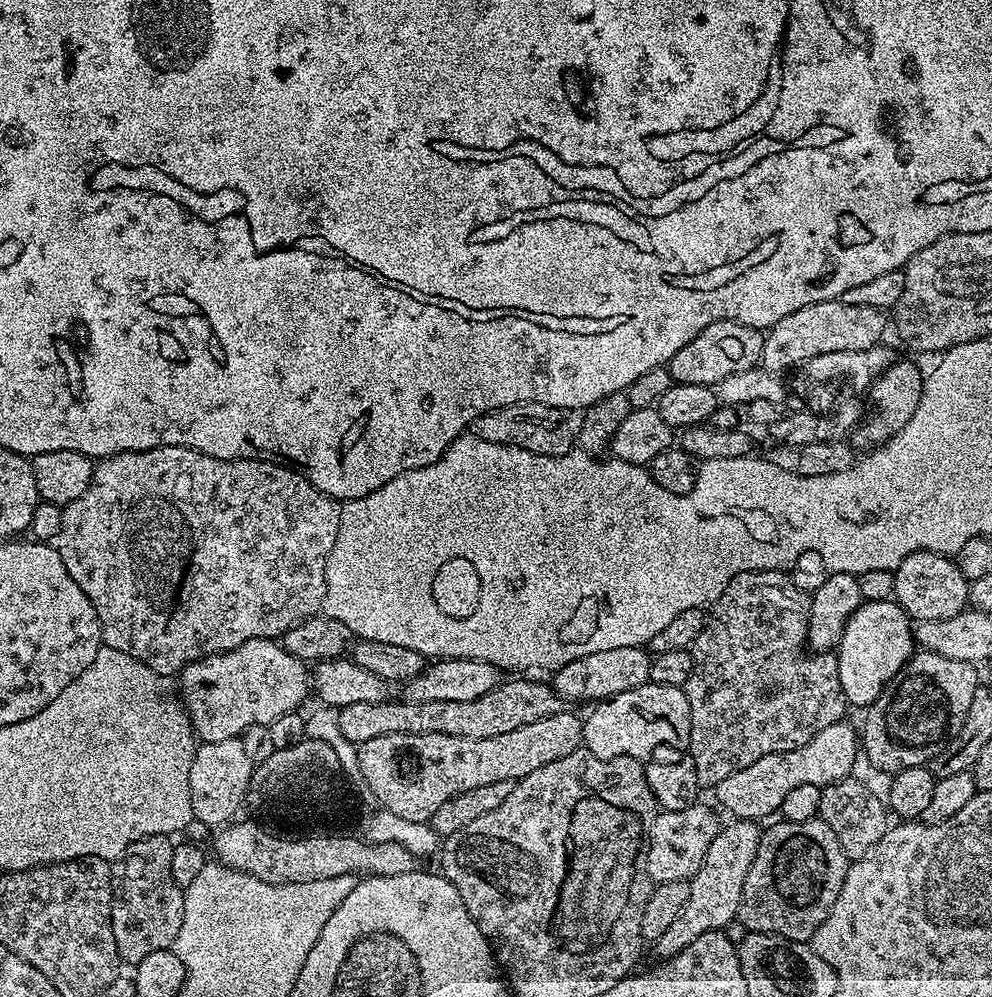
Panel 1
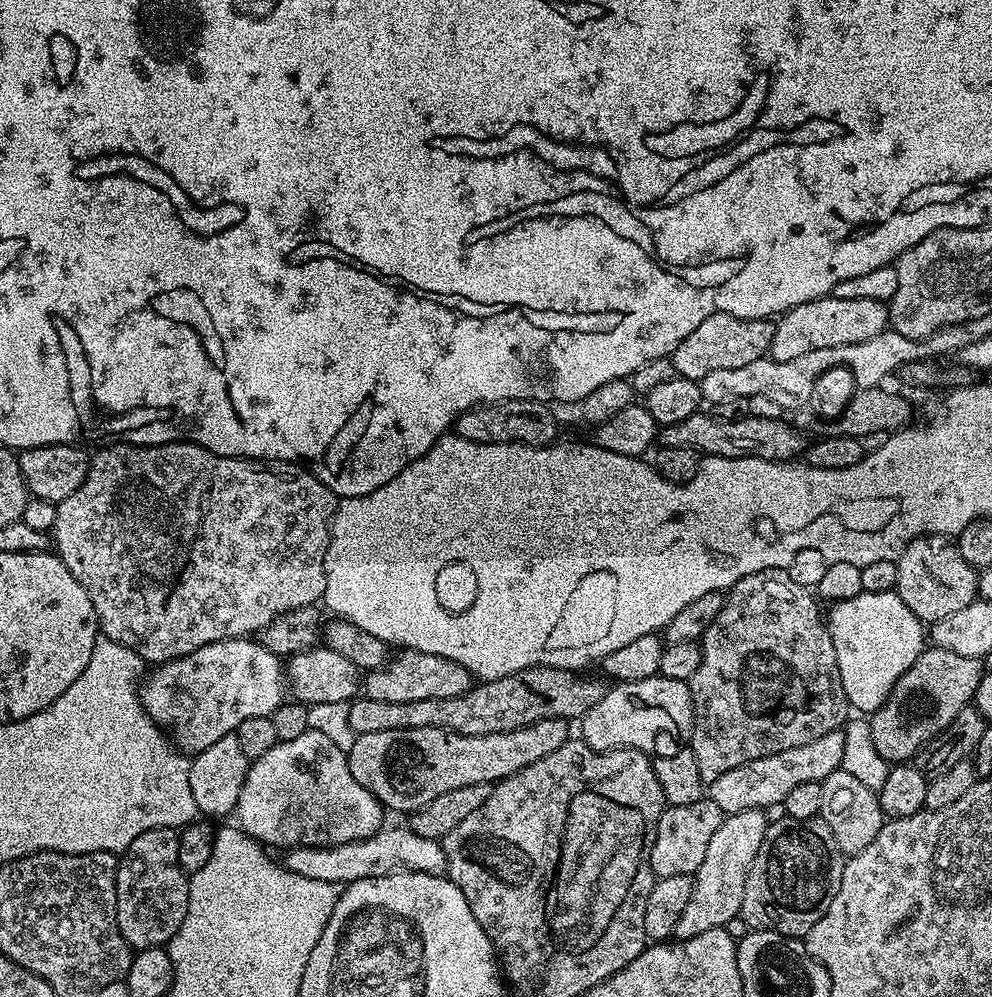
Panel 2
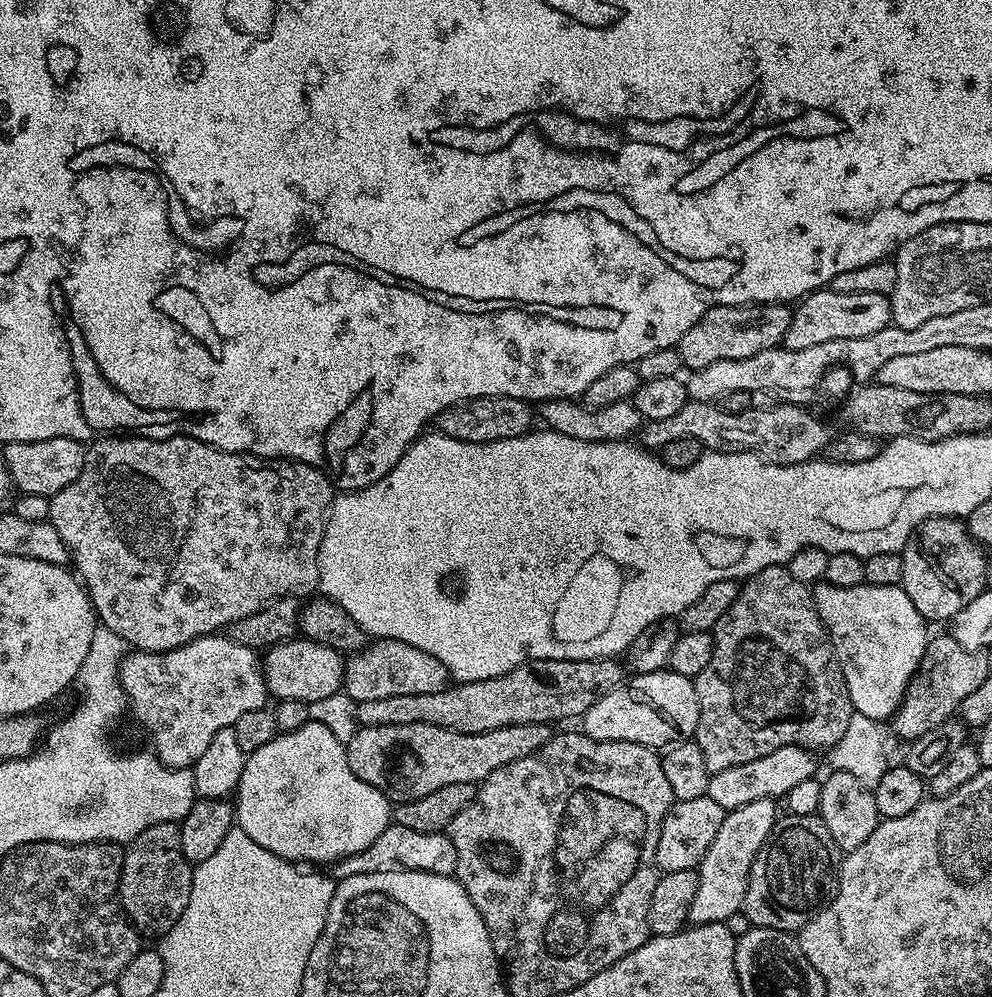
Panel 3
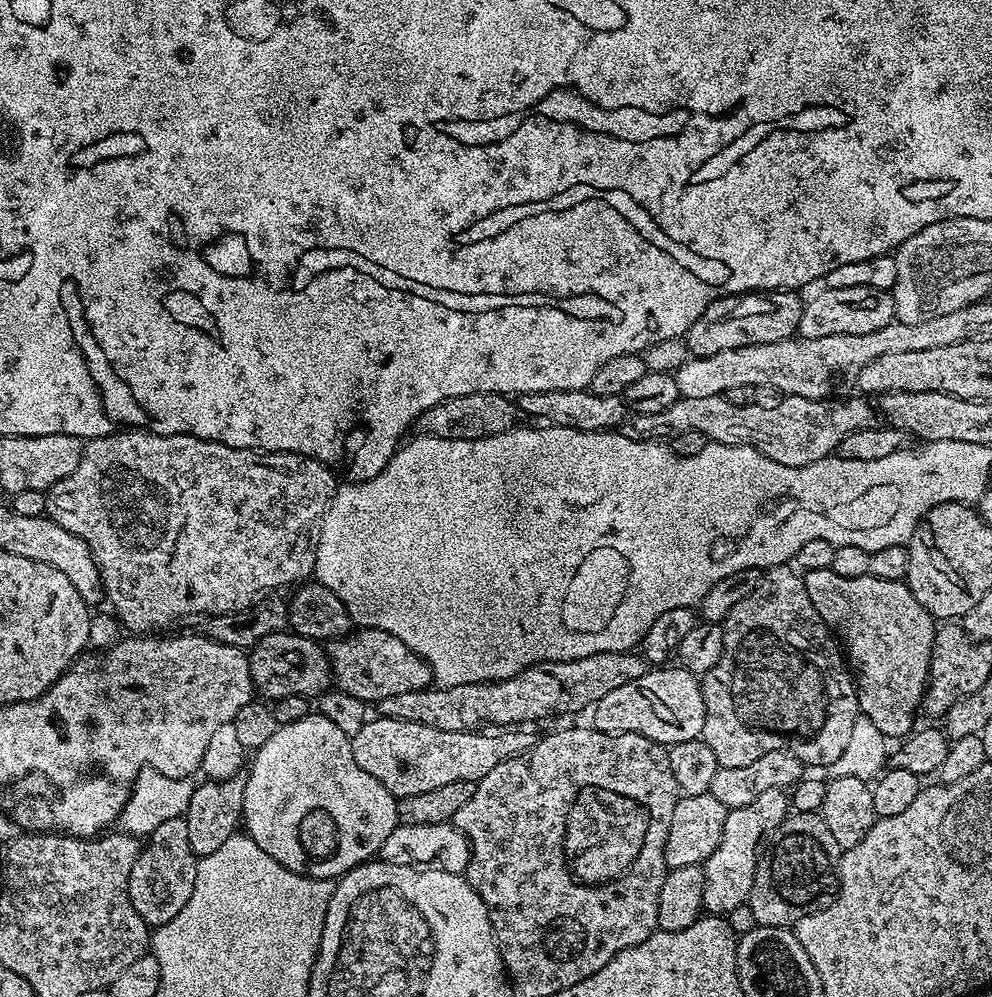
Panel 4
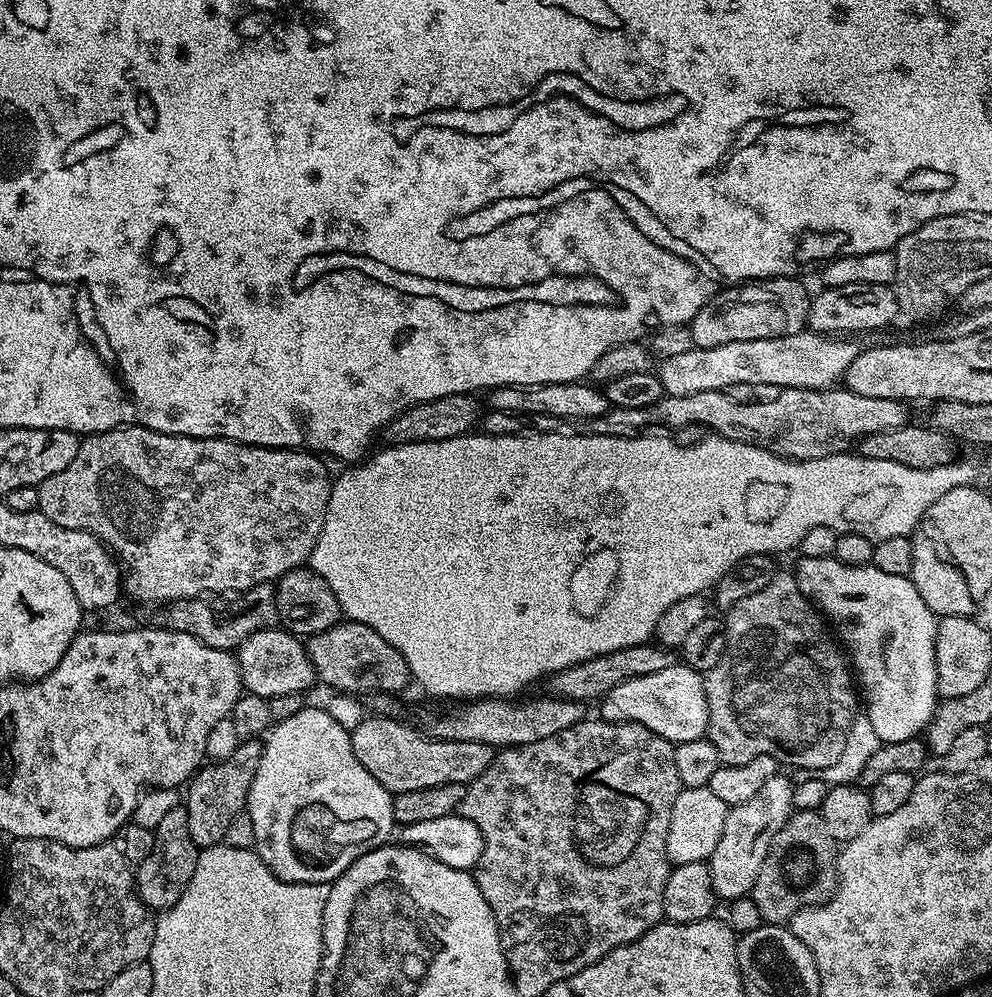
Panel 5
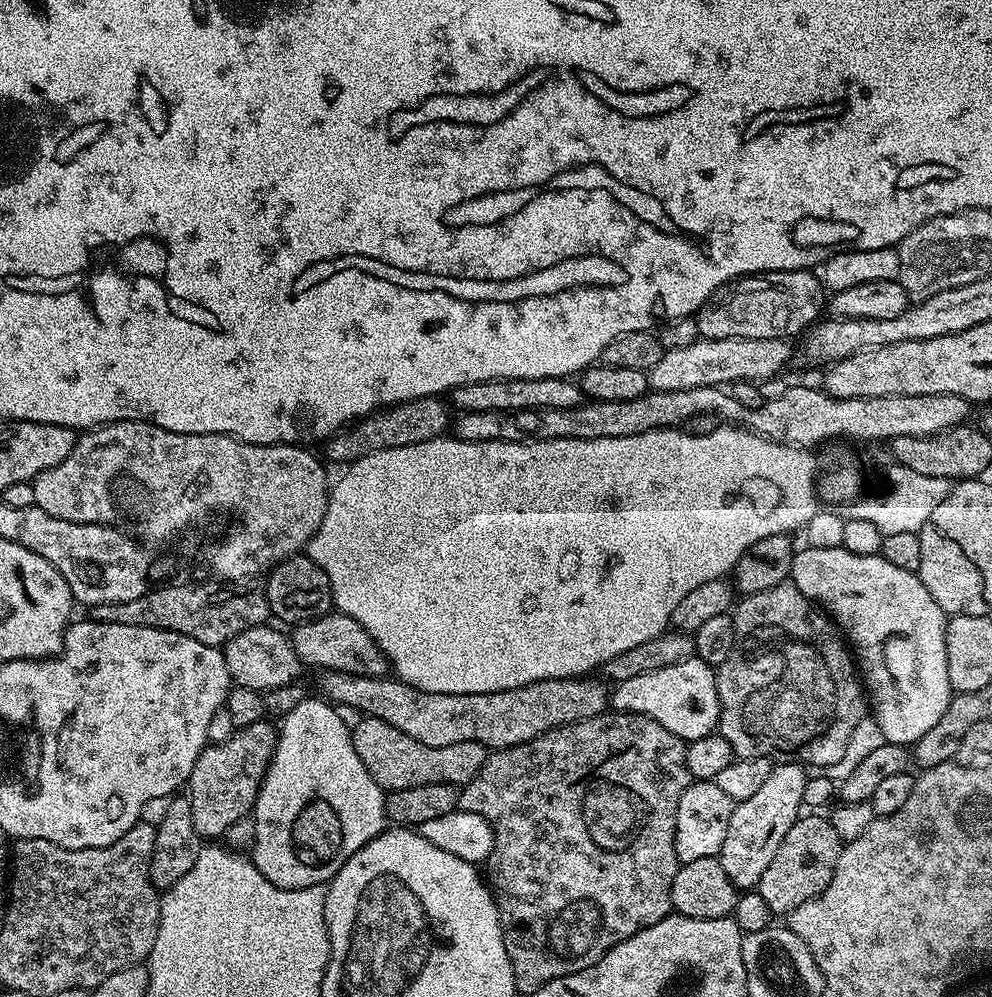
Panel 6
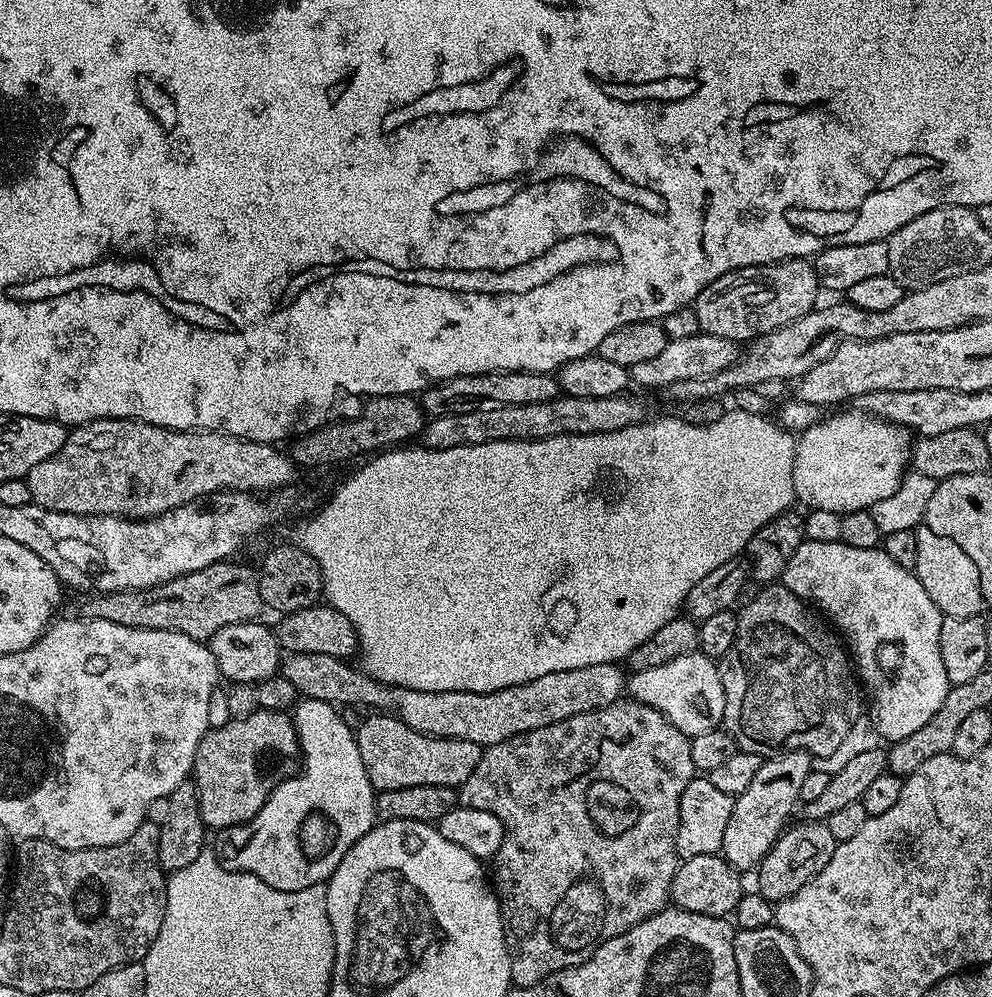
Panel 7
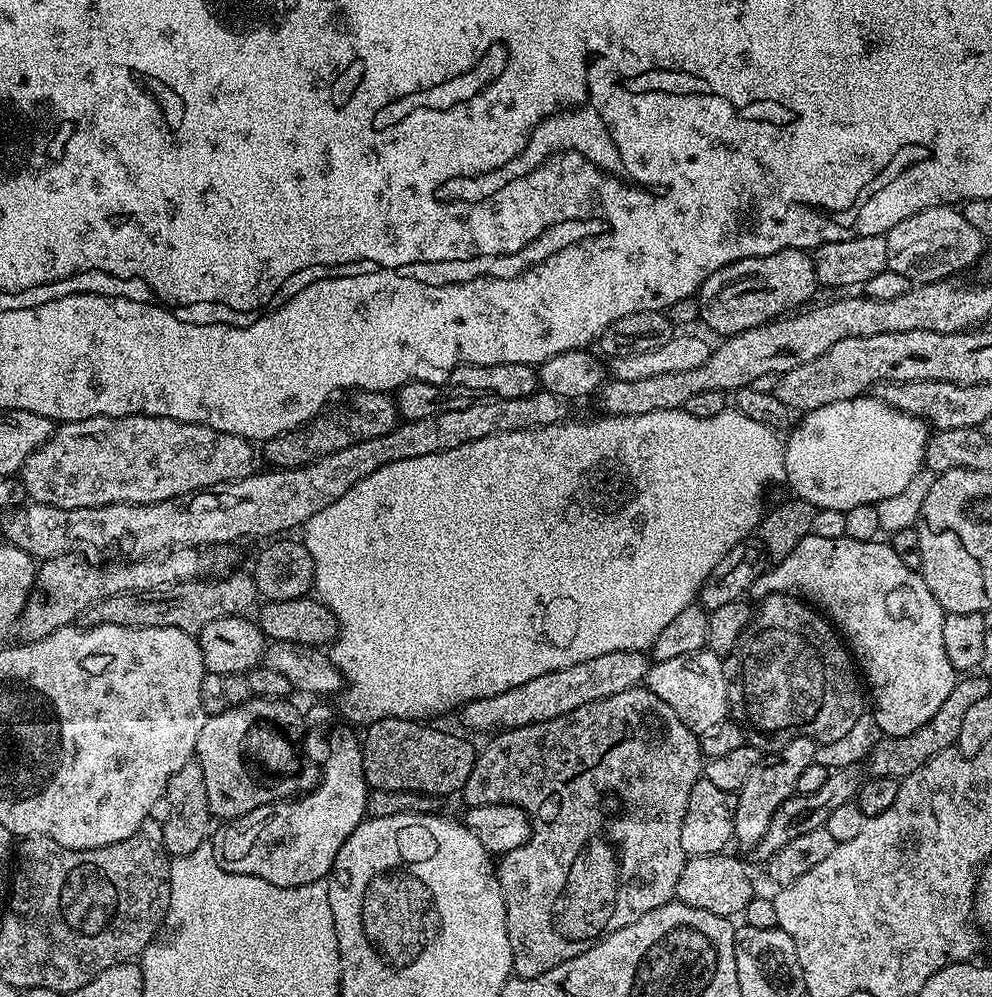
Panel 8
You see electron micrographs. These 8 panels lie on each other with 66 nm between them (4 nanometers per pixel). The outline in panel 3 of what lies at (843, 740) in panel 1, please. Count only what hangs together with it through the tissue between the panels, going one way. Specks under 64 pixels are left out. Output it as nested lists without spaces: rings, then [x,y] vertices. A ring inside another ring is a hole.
[[[782,746],[775,748],[762,758],[754,758],[754,762],[742,762],[742,766],[730,766],[726,770],[711,773],[708,778],[708,794],[725,810],[741,808],[746,802],[759,800],[776,800],[787,796],[794,786],[813,779],[816,773],[816,760],[811,751],[798,746]]]

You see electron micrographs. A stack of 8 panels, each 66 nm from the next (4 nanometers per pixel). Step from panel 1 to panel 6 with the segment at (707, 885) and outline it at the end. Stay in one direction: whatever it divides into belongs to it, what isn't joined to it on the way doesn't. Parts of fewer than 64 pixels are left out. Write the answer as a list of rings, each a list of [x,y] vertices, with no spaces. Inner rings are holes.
[[[780,762],[772,767],[766,780],[750,798],[739,801],[732,809],[730,826],[726,826],[726,839],[722,842],[722,850],[718,857],[726,878],[737,890],[752,890],[759,885],[762,874],[766,874],[766,866],[774,858],[782,838],[794,826],[801,815],[804,799],[802,790],[806,772],[795,762]]]

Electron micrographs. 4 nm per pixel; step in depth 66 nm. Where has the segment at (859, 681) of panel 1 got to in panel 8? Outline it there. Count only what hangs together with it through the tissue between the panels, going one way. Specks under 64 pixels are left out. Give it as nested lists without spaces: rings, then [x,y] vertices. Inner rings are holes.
[[[810,534],[802,538],[802,542],[786,554],[786,558],[775,561],[758,577],[748,587],[747,595],[763,598],[773,592],[781,592],[797,598],[812,596],[811,603],[837,629],[843,632],[844,628],[847,647],[870,689],[871,703],[872,700],[876,703],[874,715],[881,733],[884,736],[905,736],[938,714],[942,702],[950,698],[950,690],[954,690],[958,682],[958,673],[950,658],[946,658],[946,646],[942,642],[944,607],[937,602],[934,594],[930,594],[919,571],[906,566],[906,562],[894,554],[891,543],[884,541],[883,544],[882,541],[877,538],[858,542],[849,536],[818,538]]]

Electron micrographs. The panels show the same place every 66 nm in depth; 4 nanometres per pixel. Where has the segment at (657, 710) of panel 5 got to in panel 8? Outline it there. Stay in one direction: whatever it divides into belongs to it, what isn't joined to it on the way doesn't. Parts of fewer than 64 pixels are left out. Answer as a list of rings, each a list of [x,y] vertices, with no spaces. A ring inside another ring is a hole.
[[[713,652],[682,654],[678,658],[655,661],[648,669],[646,686],[693,732],[699,733],[718,722],[729,719],[728,678],[724,674],[724,660]]]

